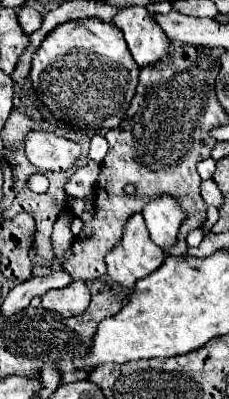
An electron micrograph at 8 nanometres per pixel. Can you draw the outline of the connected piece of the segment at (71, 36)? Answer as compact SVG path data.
M99 18L73 20L57 26L33 54L29 70L39 102L67 128L79 132L107 132L121 124L135 96L139 66L133 62L117 26Z

